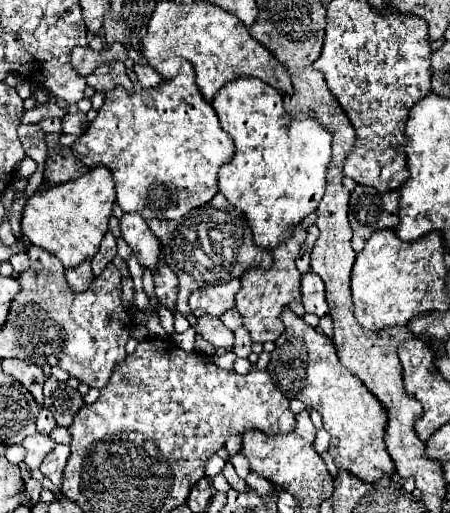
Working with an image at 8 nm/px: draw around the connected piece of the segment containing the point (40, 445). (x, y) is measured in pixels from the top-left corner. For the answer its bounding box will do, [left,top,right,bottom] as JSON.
[22,434,56,470]

